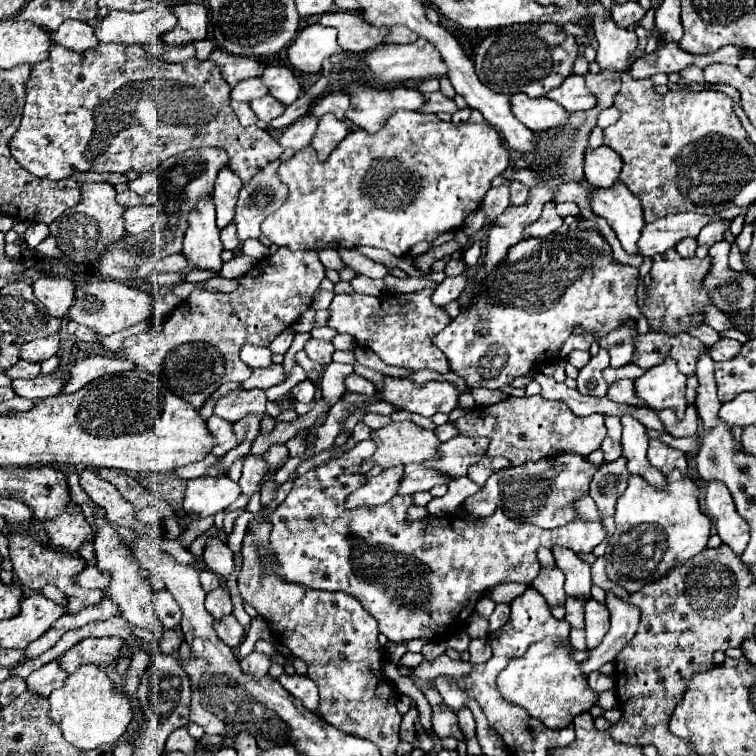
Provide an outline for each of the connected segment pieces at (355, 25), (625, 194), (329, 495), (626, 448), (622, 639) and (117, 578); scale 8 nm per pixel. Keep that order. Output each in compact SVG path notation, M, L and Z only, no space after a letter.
M328 12L322 14L318 20L322 26L332 26L338 30L338 44L346 52L364 54L366 50L372 50L374 46L386 44L388 28L376 28L364 22L358 14L350 12Z
M618 182L618 186L610 186L610 190L592 190L590 206L596 216L606 218L610 228L616 232L622 248L628 254L636 254L636 242L644 226L640 198L622 182Z
M364 440L330 462L308 470L304 476L294 480L294 486L286 500L268 516L272 524L268 548L258 548L260 558L274 558L278 564L276 574L286 582L294 582L314 590L346 592L354 596L362 608L376 618L380 632L388 640L414 640L432 638L438 640L444 632L454 626L462 626L466 618L474 612L474 606L482 594L502 582L522 582L532 584L538 576L540 564L536 550L542 546L564 546L572 552L592 552L594 540L604 540L606 532L602 528L602 516L590 496L578 500L578 518L566 526L554 530L542 530L532 524L520 524L496 510L488 518L454 518L454 516L426 516L416 522L406 520L406 510L412 504L410 496L396 496L384 506L358 506L356 510L346 508L346 498L366 482L364 474L352 474L354 464L360 465L365 458L374 454L376 445L372 440Z
M622 416L620 422L622 422L622 456L628 460L628 472L646 478L656 488L664 488L666 484L664 474L658 468L654 468L646 458L648 450L646 428L636 418L630 416Z
M612 592L606 594L606 604L612 614L610 618L610 630L604 636L602 644L594 650L590 650L590 658L582 664L582 670L586 674L600 670L606 662L612 662L616 654L634 638L638 622L640 622L640 610L636 606L630 606L628 602L622 602L618 596Z
M94 514L94 516L96 516L96 524L100 526L98 536L94 540L94 550L96 550L96 556L98 556L98 568L104 570L104 572L110 572L110 576L112 576L110 588L108 588L108 592L112 594L112 600L122 608L122 616L130 624L152 630L154 636L156 636L156 642L160 642L160 638L164 634L164 626L162 626L162 622L158 622L158 616L154 614L150 586L148 586L146 578L140 578L140 574L138 574L140 566L134 562L130 548L120 540L120 536L110 528L110 524L106 524L106 518L100 516L100 514Z

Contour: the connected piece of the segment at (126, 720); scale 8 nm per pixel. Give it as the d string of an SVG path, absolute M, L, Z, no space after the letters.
M84 664L68 676L66 686L50 694L50 718L60 722L62 734L70 744L80 750L92 750L102 744L118 742L132 722L134 712L128 696L114 690L114 682L102 668L94 664Z

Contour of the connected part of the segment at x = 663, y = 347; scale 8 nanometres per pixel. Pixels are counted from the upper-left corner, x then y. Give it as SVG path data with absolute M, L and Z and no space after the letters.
M649 331L634 338L632 362L648 370L670 356L686 376L694 376L694 362L698 362L698 354L702 354L702 350L706 350L706 346L690 334L680 334L676 338Z

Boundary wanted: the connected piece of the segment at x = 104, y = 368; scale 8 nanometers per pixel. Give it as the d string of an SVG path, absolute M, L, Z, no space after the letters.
M90 356L76 362L70 370L70 382L66 384L64 392L72 394L78 392L88 382L104 376L104 374L120 374L126 370L134 370L134 362L128 358L110 358L110 356Z

